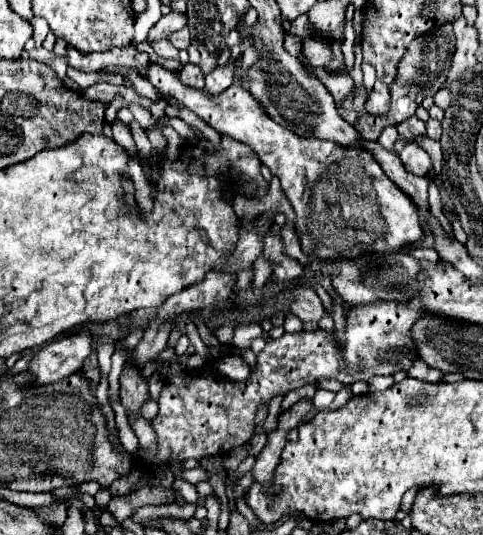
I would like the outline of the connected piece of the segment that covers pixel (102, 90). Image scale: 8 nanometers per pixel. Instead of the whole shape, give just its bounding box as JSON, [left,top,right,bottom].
[82,82,118,102]

